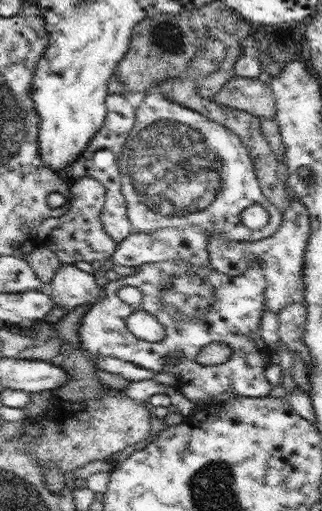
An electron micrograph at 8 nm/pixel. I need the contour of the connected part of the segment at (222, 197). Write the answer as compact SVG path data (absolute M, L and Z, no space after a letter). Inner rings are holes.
M156 88L150 89L142 100L141 105L135 109L135 124L132 130L128 132L128 136L126 136L126 142L124 142L124 148L122 148L122 155L119 158L119 171L121 174L121 193L126 201L126 215L128 215L129 223L131 224L131 234L151 235L166 229L182 230L186 227L197 226L204 231L207 239L210 239L211 236L217 236L226 242L244 243L264 240L274 235L280 228L283 214L278 212L278 209L262 194L259 182L256 178L254 164L248 153L248 148L244 147L240 142L240 138L224 125L207 118L200 112L188 109L188 107L183 104L176 103L176 101L164 97ZM254 203L262 205L267 210L267 213L270 214L270 221L268 221L268 225L266 225L264 229L248 229L240 219L240 213L242 213L248 205L253 205Z

